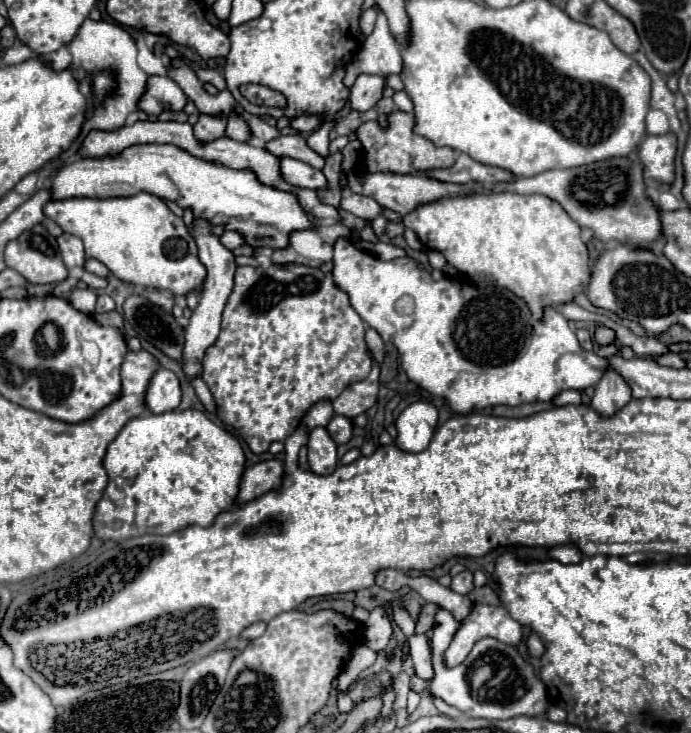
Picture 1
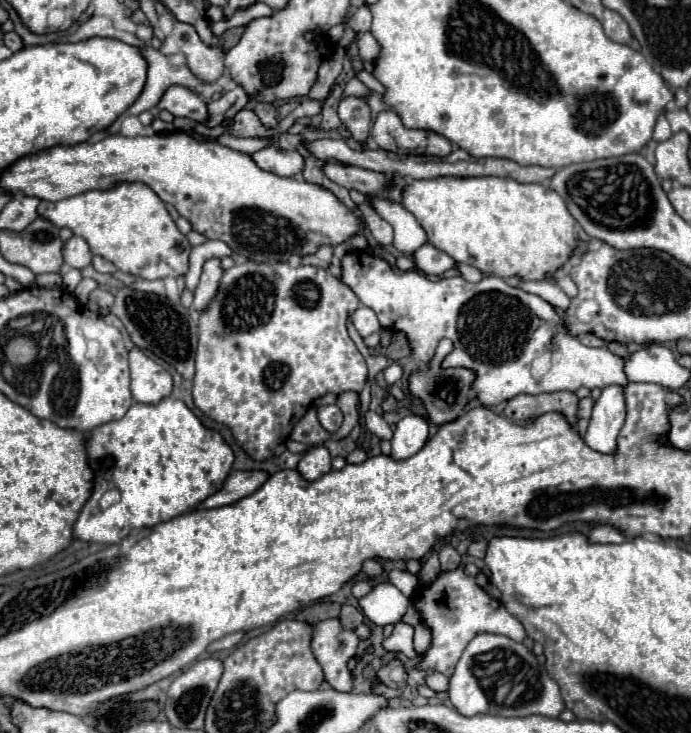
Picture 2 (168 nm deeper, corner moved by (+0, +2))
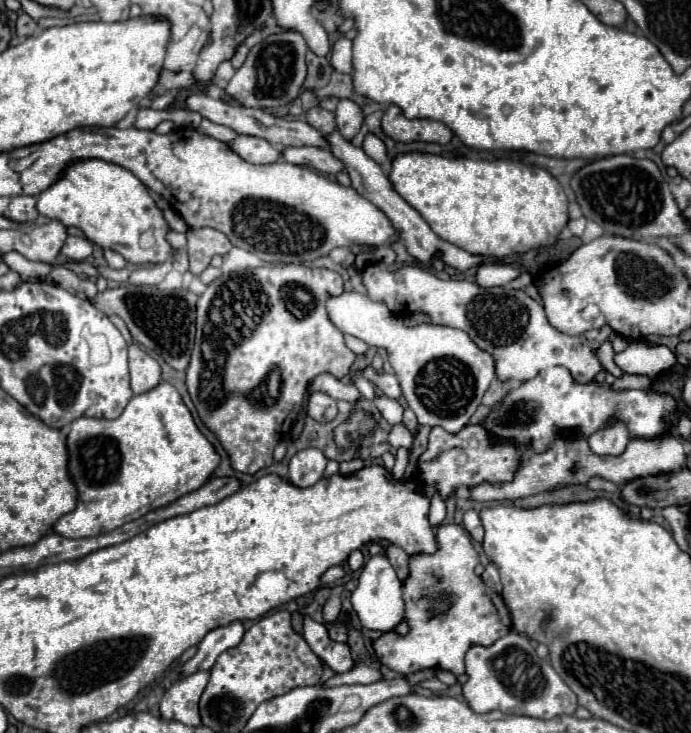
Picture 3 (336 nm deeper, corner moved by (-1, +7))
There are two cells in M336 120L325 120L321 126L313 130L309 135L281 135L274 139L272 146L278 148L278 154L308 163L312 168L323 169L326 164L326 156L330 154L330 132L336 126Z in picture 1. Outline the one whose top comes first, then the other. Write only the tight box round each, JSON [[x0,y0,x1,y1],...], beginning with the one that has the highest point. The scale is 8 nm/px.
[[306,120,336,157],[272,135,326,169]]

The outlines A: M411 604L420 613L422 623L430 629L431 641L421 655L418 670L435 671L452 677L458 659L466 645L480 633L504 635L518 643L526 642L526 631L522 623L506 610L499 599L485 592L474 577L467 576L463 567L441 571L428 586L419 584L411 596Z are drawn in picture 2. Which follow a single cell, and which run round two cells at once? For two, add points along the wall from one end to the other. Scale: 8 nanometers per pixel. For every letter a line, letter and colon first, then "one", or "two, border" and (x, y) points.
A: one

